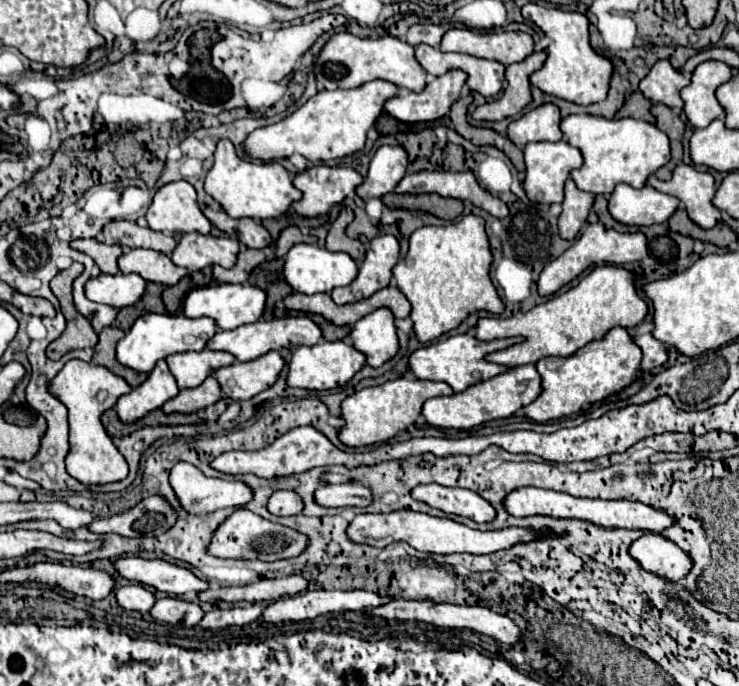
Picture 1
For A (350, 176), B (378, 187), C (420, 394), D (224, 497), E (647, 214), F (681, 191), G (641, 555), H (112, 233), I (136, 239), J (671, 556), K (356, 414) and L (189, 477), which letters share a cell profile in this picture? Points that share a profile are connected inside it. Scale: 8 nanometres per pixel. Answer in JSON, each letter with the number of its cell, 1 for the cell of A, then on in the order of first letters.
{"A":1,"B":2,"C":3,"D":4,"E":5,"F":6,"G":7,"H":8,"I":8,"J":7,"K":3,"L":4}

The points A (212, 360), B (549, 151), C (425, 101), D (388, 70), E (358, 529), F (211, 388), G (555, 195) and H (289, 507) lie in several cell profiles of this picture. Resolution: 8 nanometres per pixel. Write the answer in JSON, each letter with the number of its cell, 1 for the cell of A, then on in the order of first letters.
{"A":1,"B":2,"C":3,"D":4,"E":5,"F":6,"G":2,"H":7}

